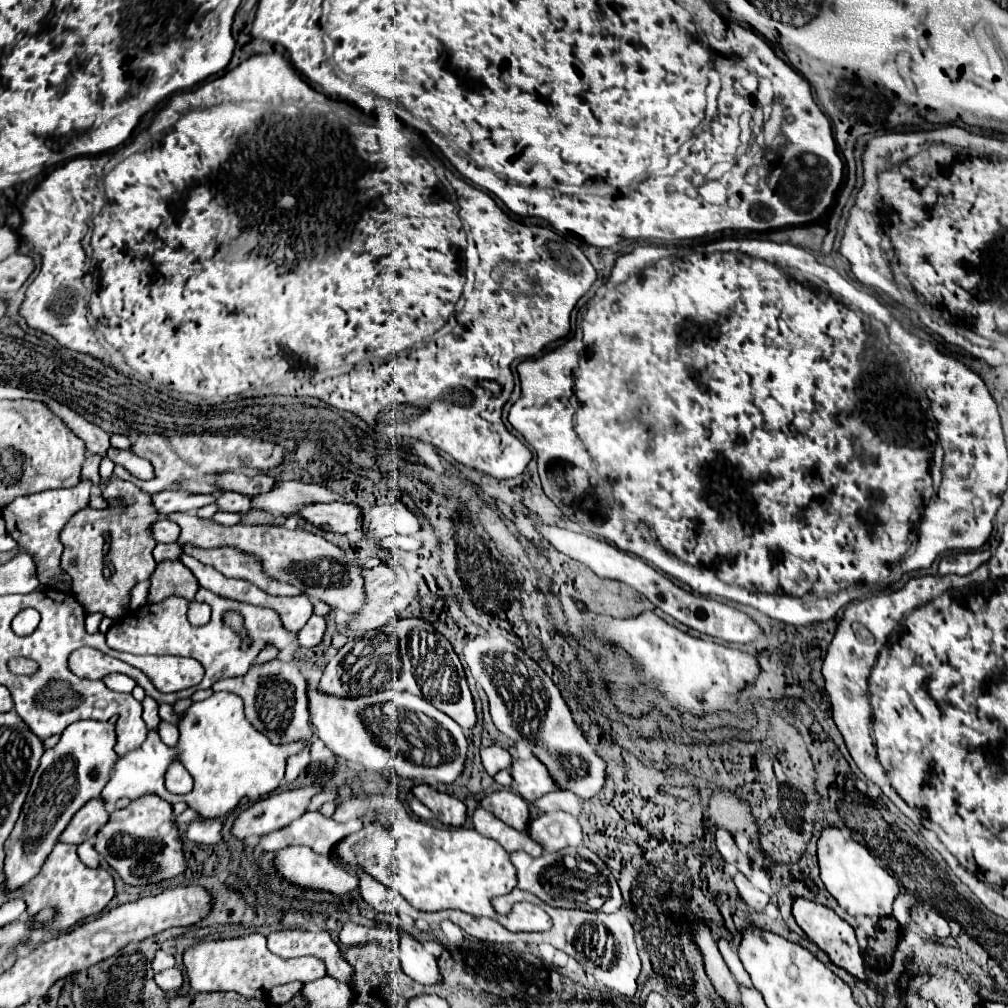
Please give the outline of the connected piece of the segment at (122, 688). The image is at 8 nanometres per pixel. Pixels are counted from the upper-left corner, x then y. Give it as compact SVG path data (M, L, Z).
M113 672L113 674L103 676L101 682L103 682L105 686L109 686L111 690L115 690L115 692L131 692L131 690L135 688L135 684L137 684L131 676L119 674L119 672Z

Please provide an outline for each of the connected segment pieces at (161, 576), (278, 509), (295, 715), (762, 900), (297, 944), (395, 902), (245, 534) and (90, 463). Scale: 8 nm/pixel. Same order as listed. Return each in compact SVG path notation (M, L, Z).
M179 560L159 562L157 568L153 570L153 574L149 576L149 582L151 582L149 594L147 594L149 604L161 602L171 594L177 594L177 596L191 600L197 592L195 576Z
M279 482L269 492L251 496L251 502L261 512L273 512L275 516L291 514L297 504L313 504L313 502L345 502L343 496L333 494L331 490L319 484L303 484L303 482Z
M273 660L267 664L253 664L253 668L245 676L219 680L213 684L215 692L227 690L241 696L245 702L245 716L273 744L289 744L289 742L299 742L299 740L305 742L305 748L299 754L287 758L287 772L285 772L287 782L293 782L299 774L303 774L309 764L309 748L311 748L313 732L309 726L309 712L305 704L305 684L307 680L299 672L299 668L293 662L283 662L283 660Z
M737 872L737 874L733 876L733 882L735 882L737 890L739 890L739 896L741 896L749 906L753 906L755 910L763 910L763 908L769 904L769 896L767 896L765 892L761 892L761 890L753 888L743 874Z
M281 930L267 936L267 946L281 958L295 956L317 956L327 966L327 976L341 984L353 986L353 966L345 960L339 944L335 944L329 932L307 932L307 930Z
M353 868L355 874L359 874L361 878L361 898L377 912L393 912L393 914L407 914L413 918L413 906L409 906L409 902L395 890L385 888L383 884L379 884L377 880L373 880L371 876L361 876L361 872L357 872L357 868Z
M181 512L169 516L169 520L181 526L181 534L177 544L197 546L197 548L237 548L245 554L255 556L263 572L279 582L293 584L307 598L321 600L335 610L355 612L361 608L361 600L365 600L365 592L361 592L361 566L355 564L353 556L343 552L339 546L327 542L325 538L307 532L307 530L287 530L283 526L221 526L211 520L201 520L195 514Z
M89 454L83 464L83 472L81 472L81 476L89 476L89 480L93 480L95 486L99 484L99 462L101 462L101 456Z

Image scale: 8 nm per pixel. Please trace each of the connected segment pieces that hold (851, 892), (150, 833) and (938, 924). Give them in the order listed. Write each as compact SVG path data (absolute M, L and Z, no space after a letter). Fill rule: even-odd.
M825 828L817 842L817 856L821 866L821 880L827 892L849 916L891 916L891 906L899 894L899 884L877 864L865 846L853 840L845 840L837 828Z
M143 794L131 800L127 808L109 814L109 822L101 826L95 836L95 850L127 884L145 886L173 878L185 870L181 840L173 820L175 816L169 802L161 800L157 794Z
M939 914L931 916L931 924L935 926L935 936L937 936L939 940L945 940L945 938L949 936L949 924L947 924Z

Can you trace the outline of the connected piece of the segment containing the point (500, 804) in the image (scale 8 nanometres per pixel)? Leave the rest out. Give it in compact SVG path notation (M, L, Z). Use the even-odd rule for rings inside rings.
M507 790L493 792L487 798L483 798L481 806L517 830L527 828L529 806L525 800L521 800L521 796L517 796L513 792L507 792Z

